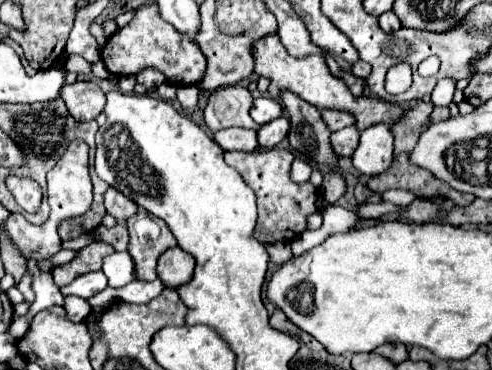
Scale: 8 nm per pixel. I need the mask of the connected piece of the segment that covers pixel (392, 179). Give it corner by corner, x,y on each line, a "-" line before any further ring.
407,154
398,155
393,161
391,172
387,172
387,190
403,188
403,190
415,192
419,198
443,196
443,198
451,198
455,204
471,204
471,200
475,200
471,194
453,190
449,184
435,178
425,168
417,168

